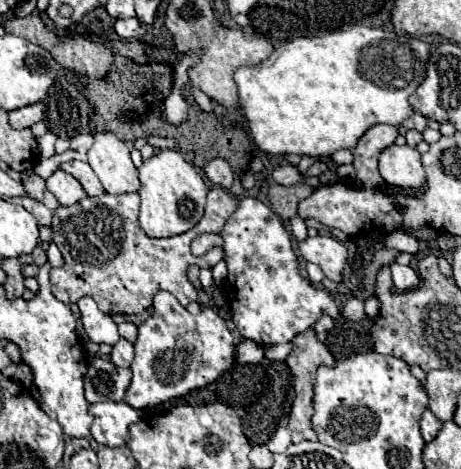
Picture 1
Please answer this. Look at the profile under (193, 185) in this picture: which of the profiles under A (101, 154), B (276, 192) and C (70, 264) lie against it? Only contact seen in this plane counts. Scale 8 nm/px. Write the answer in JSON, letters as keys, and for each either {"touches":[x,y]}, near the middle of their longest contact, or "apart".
{"A":{"touches":[139,180]},"B":"apart","C":{"touches":[176,234]}}

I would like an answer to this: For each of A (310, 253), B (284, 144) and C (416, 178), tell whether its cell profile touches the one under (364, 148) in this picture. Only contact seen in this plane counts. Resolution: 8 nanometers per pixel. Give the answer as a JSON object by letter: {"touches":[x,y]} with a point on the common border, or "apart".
{"A":"apart","B":{"touches":[369,128]},"C":{"touches":[377,164]}}

